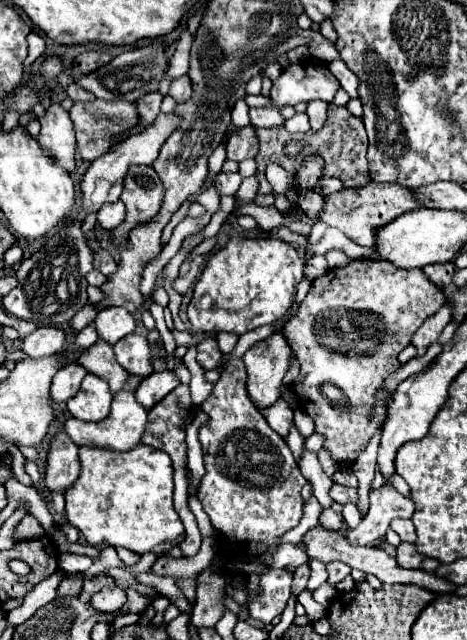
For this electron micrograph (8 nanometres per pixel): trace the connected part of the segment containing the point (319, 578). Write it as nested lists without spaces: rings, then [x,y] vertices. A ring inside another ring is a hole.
[[[313,559],[309,565],[311,565],[311,577],[309,577],[307,589],[315,591],[319,585],[323,585],[327,581],[327,569],[319,559]]]

